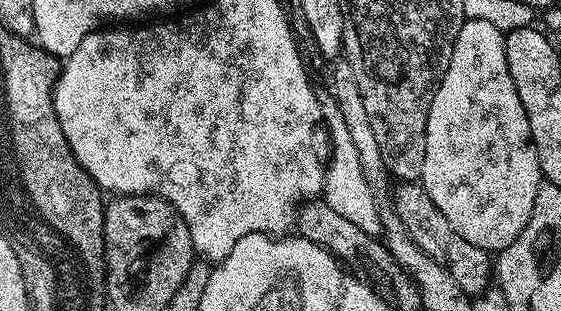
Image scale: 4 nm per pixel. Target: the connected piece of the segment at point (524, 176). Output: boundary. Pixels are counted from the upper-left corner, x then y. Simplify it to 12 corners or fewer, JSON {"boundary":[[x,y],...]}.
{"boundary":[[465,18],[424,133],[425,192],[505,250],[542,181],[505,31]]}

